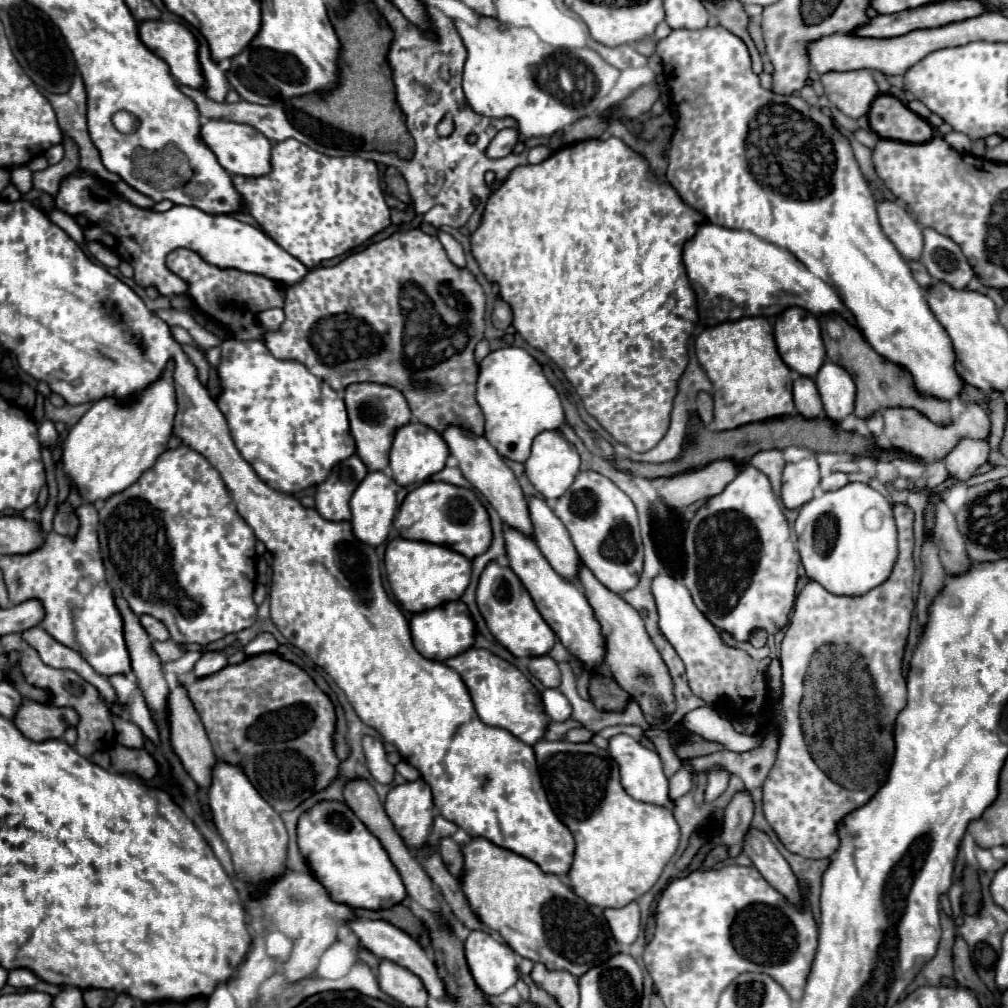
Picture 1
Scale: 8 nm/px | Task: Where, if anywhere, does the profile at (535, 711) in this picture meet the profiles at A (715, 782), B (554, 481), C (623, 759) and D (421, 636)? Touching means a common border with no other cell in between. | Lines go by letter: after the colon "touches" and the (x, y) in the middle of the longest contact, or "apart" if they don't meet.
A: apart
B: apart
C: apart
D: touches (458, 653)

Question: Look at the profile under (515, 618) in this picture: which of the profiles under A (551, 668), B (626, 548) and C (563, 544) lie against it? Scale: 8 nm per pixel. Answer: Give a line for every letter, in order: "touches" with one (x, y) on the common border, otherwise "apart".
A: touches (538, 655)
B: apart
C: apart

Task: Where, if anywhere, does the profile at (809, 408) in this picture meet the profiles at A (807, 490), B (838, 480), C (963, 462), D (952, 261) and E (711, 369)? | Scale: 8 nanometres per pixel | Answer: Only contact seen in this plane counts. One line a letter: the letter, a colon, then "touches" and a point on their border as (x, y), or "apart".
A: apart
B: apart
C: apart
D: apart
E: touches (792, 395)

